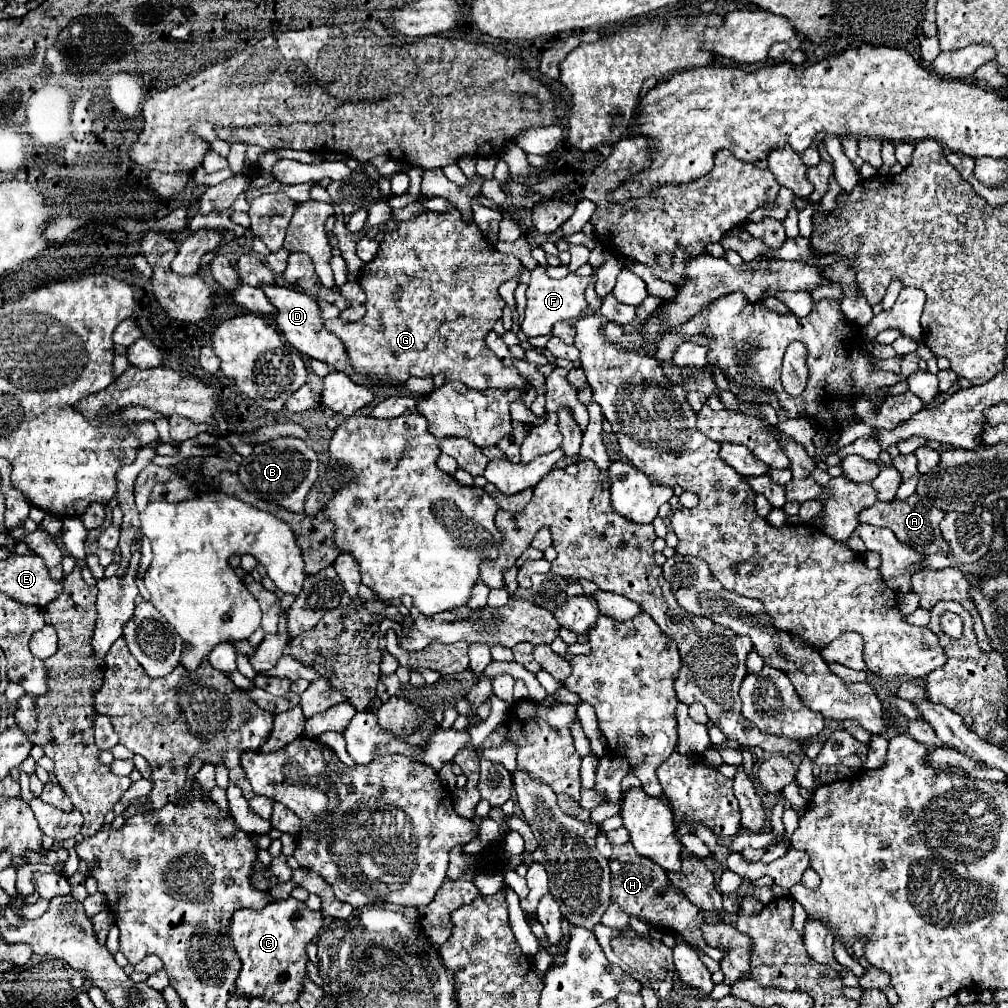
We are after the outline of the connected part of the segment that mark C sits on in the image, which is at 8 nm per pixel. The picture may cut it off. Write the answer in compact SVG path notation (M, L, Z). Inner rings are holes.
M295 898L269 902L261 910L237 910L227 926L237 956L241 958L241 972L235 982L237 998L261 998L273 1002L295 1002L305 976L307 952L305 944L317 936L323 926L321 912L311 912Z

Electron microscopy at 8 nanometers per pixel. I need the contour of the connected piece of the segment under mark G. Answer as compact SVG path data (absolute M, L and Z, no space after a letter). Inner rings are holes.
M451 204L445 214L425 212L413 220L399 222L399 228L393 230L393 238L385 234L379 254L363 266L363 276L359 280L367 296L365 318L353 324L334 318L325 321L324 326L341 338L353 372L367 376L379 386L401 386L411 376L435 378L439 374L443 374L445 380L457 380L475 390L485 390L487 386L525 386L527 380L519 376L515 368L505 368L485 344L485 336L493 330L495 320L501 318L501 310L505 308L497 288L505 280L511 280L519 268L521 262L515 256L499 254L477 224L465 224Z

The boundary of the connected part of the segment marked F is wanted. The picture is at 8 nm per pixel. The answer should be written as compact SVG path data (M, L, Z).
M567 274L563 280L545 280L545 278L531 280L527 288L525 320L521 324L523 334L525 336L551 334L553 324L581 318L589 306L585 300L585 288L589 286L589 282L591 282L589 276L577 276L577 274Z

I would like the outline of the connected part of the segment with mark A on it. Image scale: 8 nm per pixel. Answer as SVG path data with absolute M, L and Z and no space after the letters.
M917 494L909 496L903 502L881 502L877 500L873 506L863 508L859 512L859 522L869 522L873 526L885 526L891 528L895 532L895 536L905 542L909 548L913 548L917 554L937 554L937 552L951 552L949 544L945 542L941 530L939 530L939 522L943 520L945 512L937 510L933 506L929 506L929 502L925 498L917 498Z

